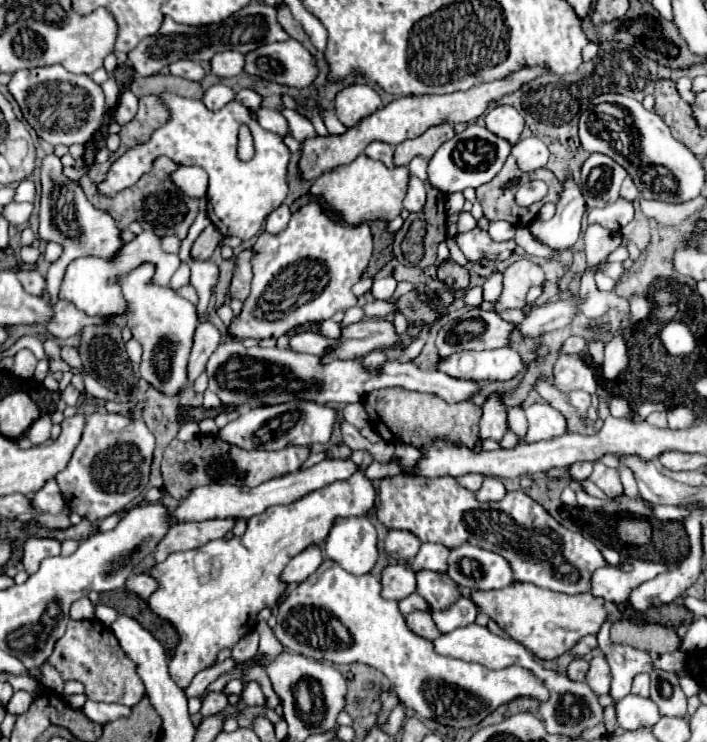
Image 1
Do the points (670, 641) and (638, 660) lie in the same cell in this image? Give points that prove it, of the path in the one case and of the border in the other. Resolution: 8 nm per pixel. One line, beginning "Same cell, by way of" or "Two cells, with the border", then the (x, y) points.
Two cells, with the border (612, 622), (610, 639), (614, 643), (630, 645), (630, 647), (635, 647), (636, 649), (649, 651), (654, 657)

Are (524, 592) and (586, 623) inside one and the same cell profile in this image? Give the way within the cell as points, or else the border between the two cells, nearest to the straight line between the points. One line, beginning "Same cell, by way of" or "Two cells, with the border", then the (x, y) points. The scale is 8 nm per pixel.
Same cell, by way of (554, 619)

